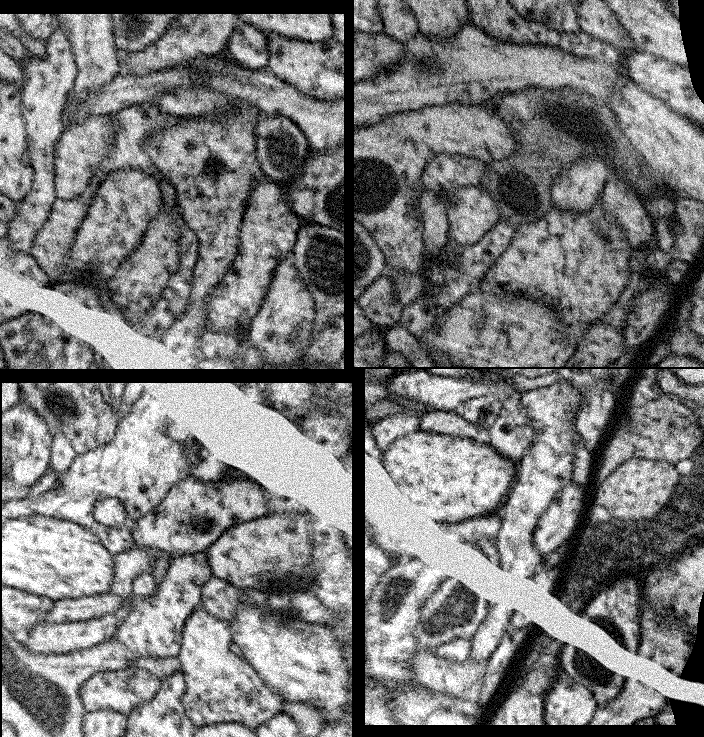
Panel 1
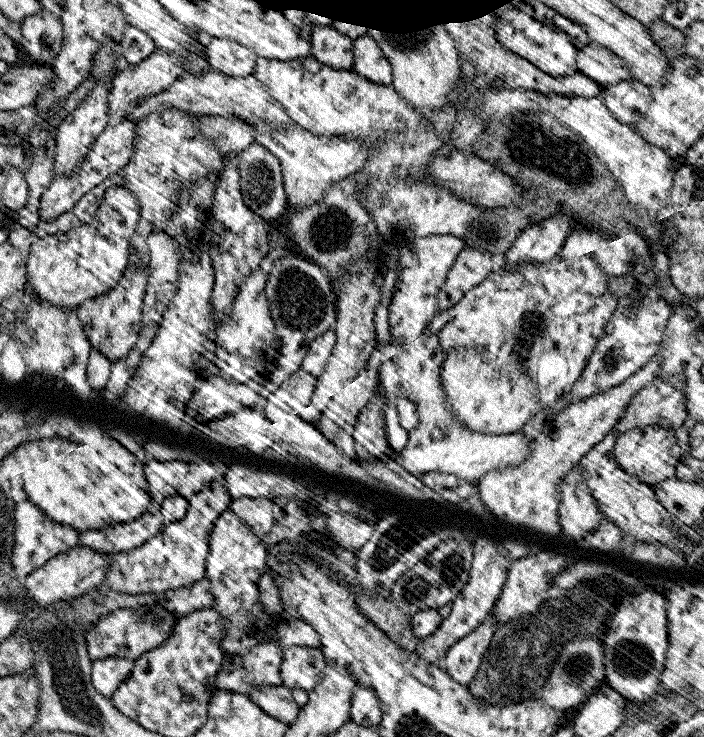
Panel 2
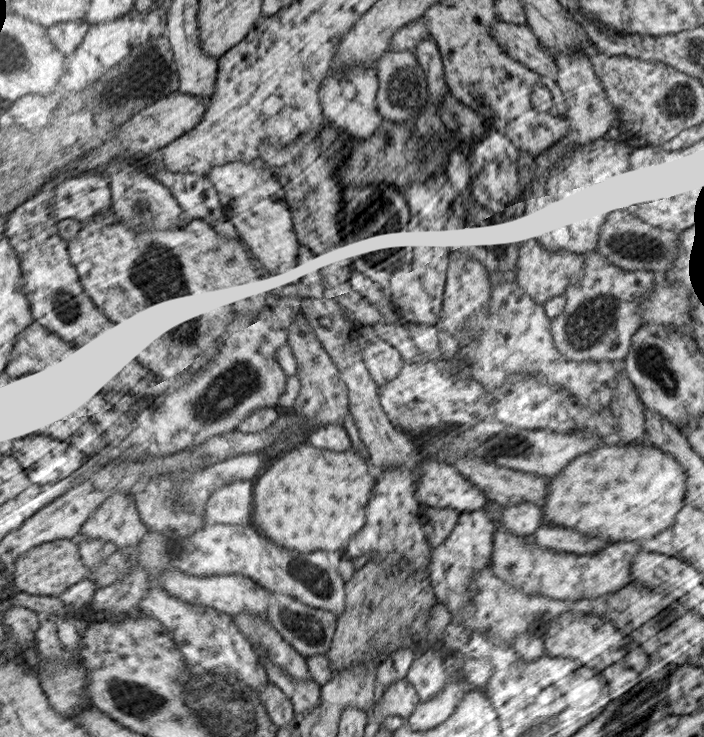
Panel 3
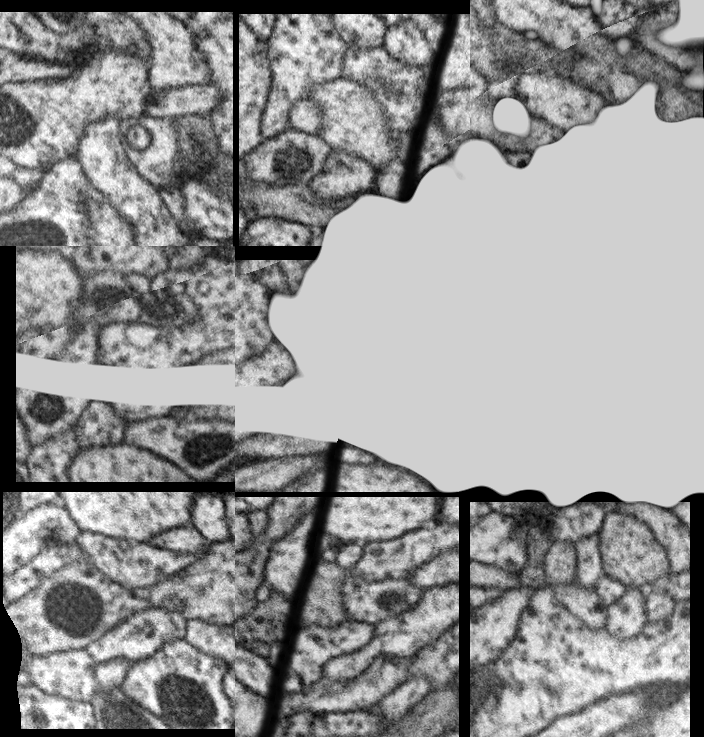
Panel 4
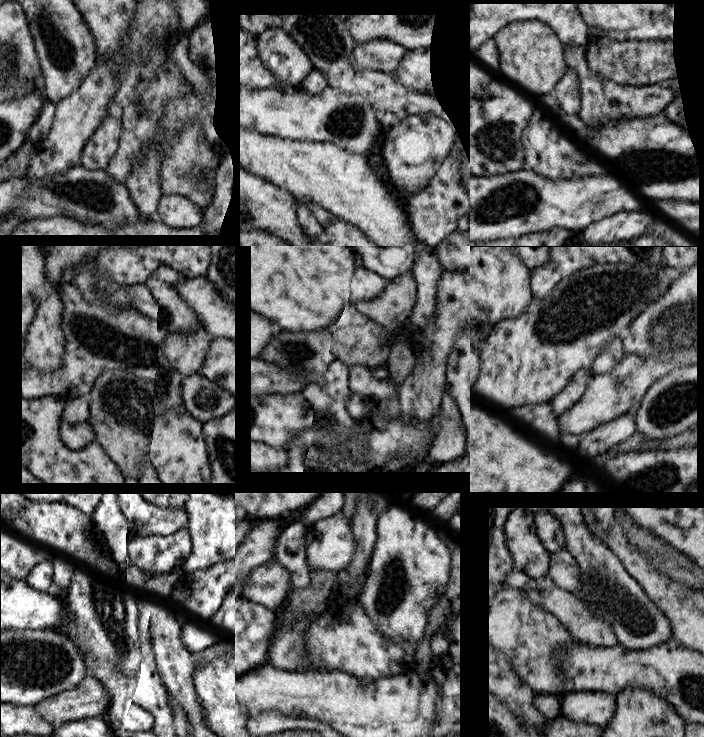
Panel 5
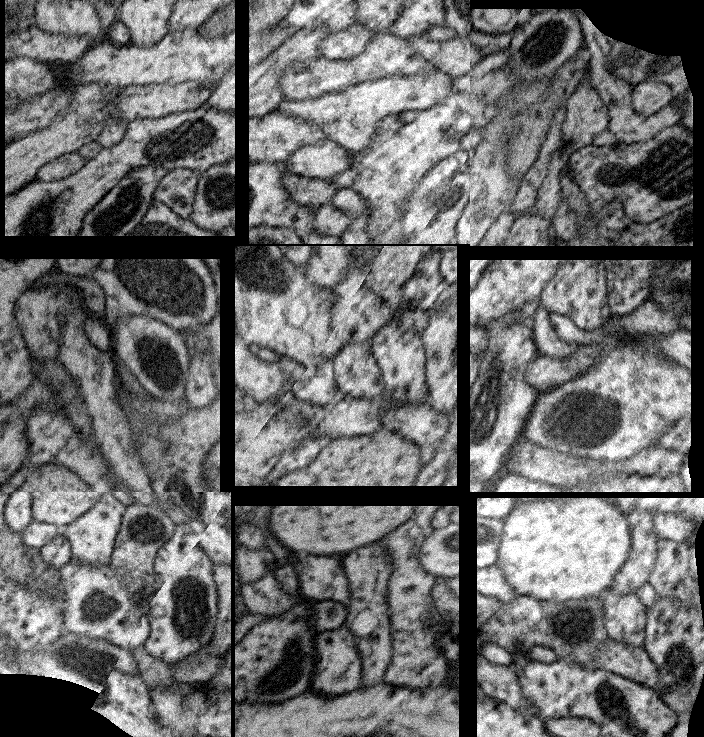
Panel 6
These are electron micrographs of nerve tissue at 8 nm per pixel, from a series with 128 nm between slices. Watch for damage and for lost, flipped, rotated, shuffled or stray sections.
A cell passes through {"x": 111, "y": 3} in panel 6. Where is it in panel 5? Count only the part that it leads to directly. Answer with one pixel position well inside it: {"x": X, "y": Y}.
{"x": 321, "y": 34}

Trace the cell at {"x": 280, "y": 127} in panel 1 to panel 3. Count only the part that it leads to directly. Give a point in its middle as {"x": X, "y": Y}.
{"x": 402, "y": 88}

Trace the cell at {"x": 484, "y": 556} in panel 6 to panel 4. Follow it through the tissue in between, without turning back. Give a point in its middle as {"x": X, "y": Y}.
{"x": 208, "y": 518}

